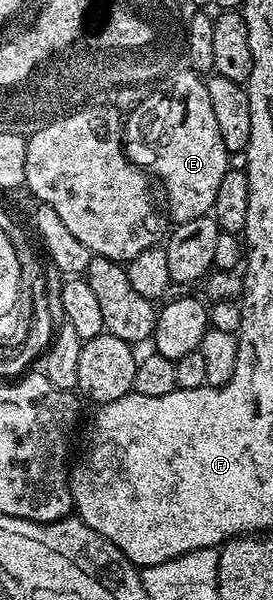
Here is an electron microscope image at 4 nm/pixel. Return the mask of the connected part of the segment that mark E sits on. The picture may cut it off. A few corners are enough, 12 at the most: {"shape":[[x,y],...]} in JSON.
{"shape":[[185,71],[185,116],[154,177],[174,225],[212,213],[230,156],[205,80]]}

